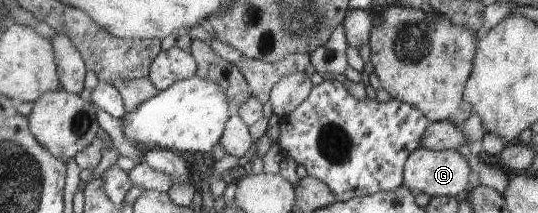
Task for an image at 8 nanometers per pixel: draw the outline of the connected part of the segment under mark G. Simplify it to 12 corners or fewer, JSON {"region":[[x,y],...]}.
{"region":[[421,146],[404,167],[414,193],[459,197],[470,167],[458,150]]}

